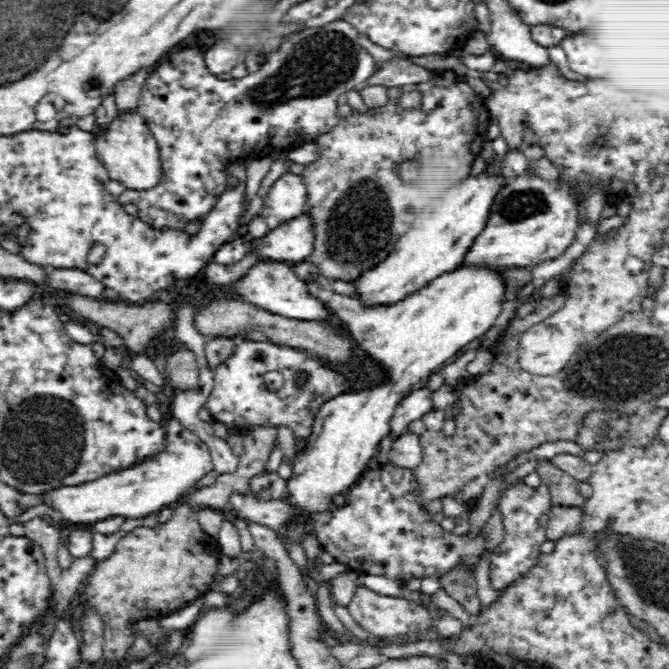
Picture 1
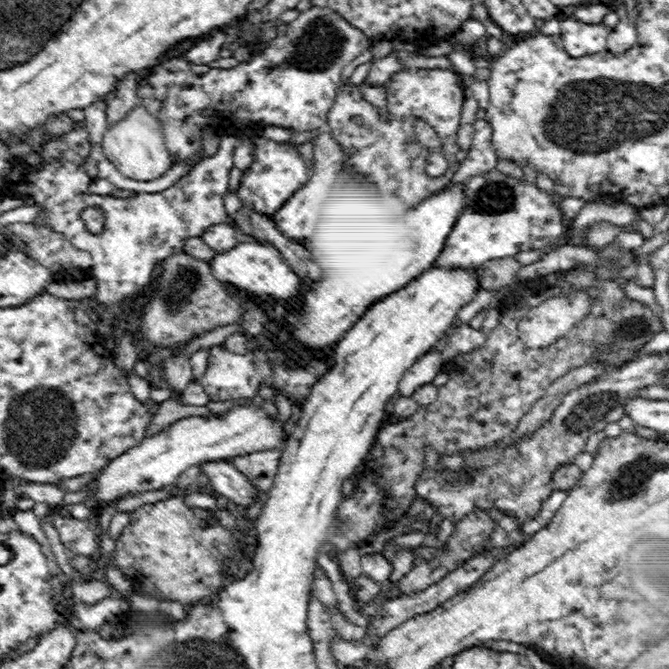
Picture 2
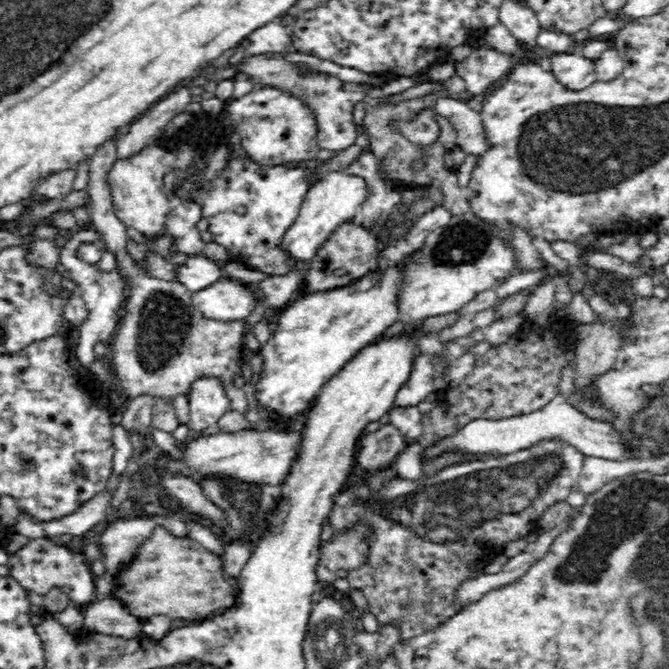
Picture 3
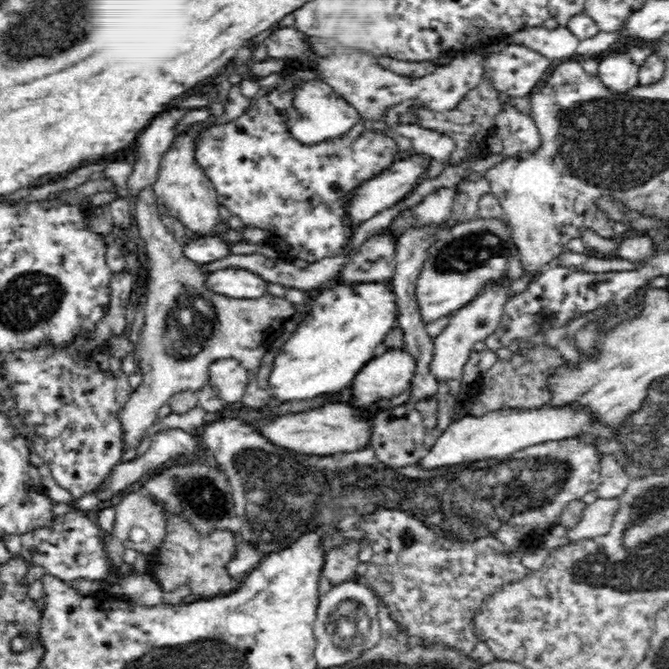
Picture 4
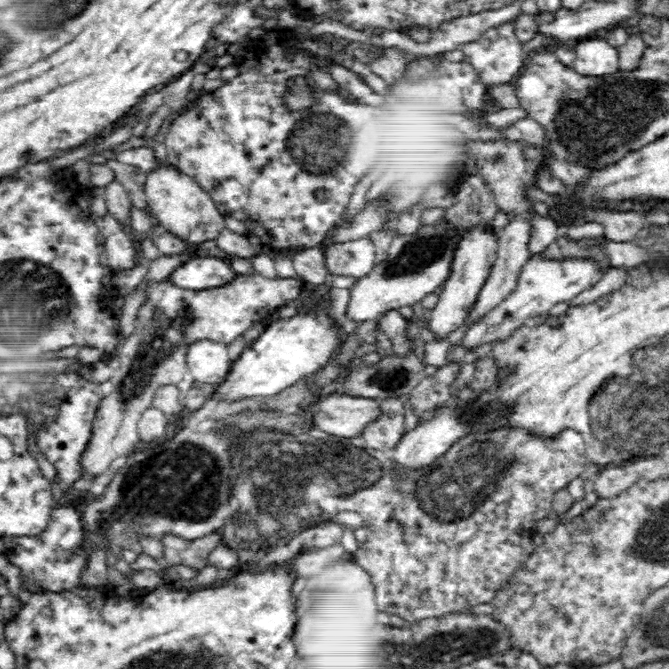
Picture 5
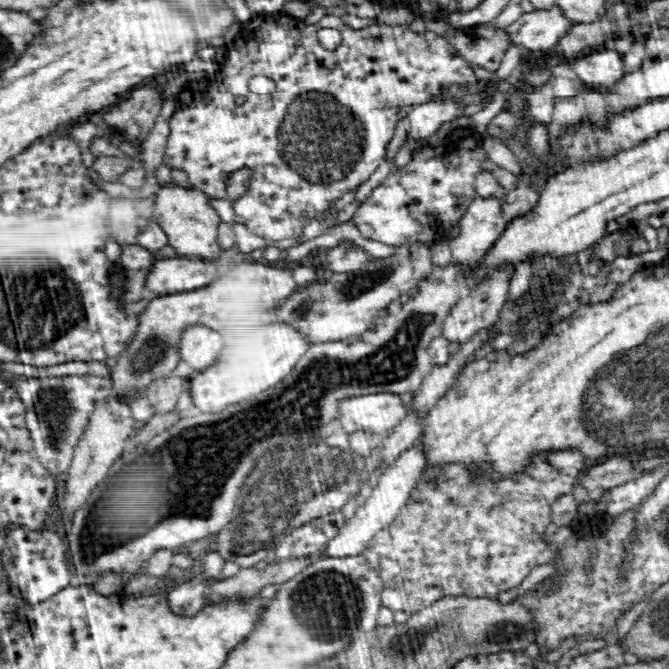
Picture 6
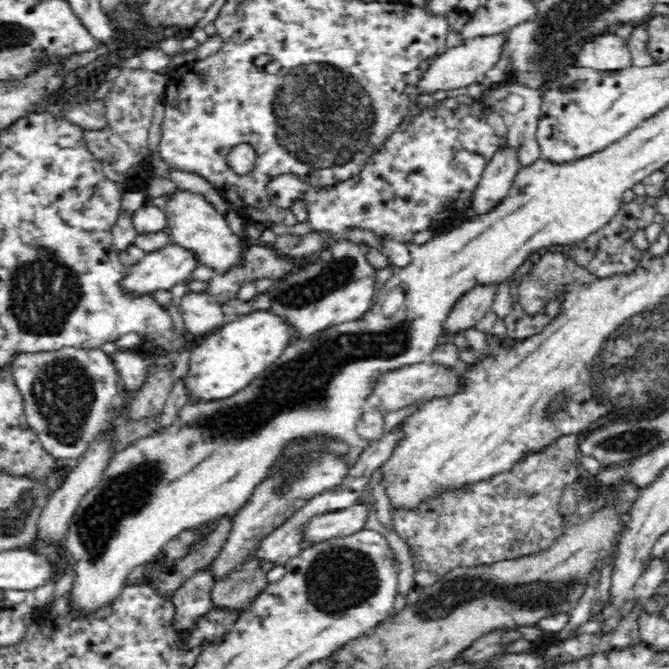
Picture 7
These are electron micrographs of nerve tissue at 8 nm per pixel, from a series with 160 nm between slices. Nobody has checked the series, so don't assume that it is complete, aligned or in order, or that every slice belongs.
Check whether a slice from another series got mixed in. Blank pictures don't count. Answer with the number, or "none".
none

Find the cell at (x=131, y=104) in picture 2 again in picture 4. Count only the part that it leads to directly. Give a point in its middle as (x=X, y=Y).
(x=186, y=326)

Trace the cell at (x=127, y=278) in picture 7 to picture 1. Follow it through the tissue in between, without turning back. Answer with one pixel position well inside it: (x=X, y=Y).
(x=271, y=285)

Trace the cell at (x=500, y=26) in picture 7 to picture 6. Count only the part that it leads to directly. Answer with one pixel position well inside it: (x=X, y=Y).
(x=536, y=30)

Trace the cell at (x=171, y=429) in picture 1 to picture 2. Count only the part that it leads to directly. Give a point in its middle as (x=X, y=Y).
(x=157, y=463)

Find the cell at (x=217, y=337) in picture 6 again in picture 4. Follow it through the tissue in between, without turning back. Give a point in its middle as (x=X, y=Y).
(x=229, y=378)

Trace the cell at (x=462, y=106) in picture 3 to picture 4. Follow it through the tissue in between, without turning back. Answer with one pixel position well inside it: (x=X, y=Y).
(x=521, y=134)

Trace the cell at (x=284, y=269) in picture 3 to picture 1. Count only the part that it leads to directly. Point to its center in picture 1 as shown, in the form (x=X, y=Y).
(x=288, y=198)

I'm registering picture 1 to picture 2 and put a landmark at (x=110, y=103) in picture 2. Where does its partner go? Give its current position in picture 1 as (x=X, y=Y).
(x=116, y=115)

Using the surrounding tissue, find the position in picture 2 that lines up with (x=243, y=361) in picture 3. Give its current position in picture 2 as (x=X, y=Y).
(x=254, y=324)

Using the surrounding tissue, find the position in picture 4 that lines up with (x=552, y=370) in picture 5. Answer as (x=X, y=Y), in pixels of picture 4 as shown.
(x=566, y=387)

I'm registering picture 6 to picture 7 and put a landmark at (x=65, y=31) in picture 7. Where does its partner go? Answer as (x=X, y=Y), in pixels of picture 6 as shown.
(x=65, y=43)

